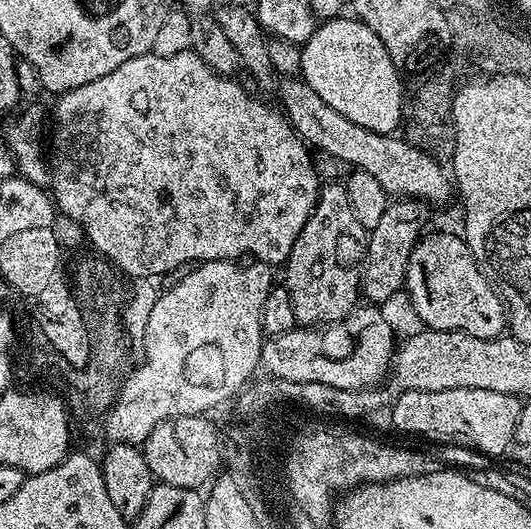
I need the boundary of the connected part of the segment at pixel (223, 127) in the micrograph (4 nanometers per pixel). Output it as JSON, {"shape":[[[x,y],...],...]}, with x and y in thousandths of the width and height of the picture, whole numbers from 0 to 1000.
{"shape":[[[363,95],[345,96],[343,100],[328,100],[328,108],[298,108],[290,102],[262,104],[245,115],[237,115],[232,123],[222,123],[222,130],[200,138],[200,146],[185,146],[185,153],[169,153],[162,161],[147,161],[147,168],[132,168],[122,180],[111,181],[104,189],[105,204],[94,210],[94,225],[105,234],[94,240],[94,321],[98,327],[98,342],[94,348],[94,367],[102,378],[102,389],[115,406],[136,410],[158,435],[160,454],[168,461],[171,457],[183,467],[186,480],[198,490],[205,490],[217,499],[226,497],[230,509],[237,509],[237,516],[256,522],[262,527],[286,527],[294,520],[309,520],[315,512],[324,512],[330,505],[339,505],[345,497],[352,501],[367,499],[371,493],[452,493],[458,482],[475,482],[476,491],[503,497],[507,501],[540,499],[546,486],[546,471],[554,471],[554,456],[561,456],[561,440],[569,440],[569,425],[576,425],[576,418],[588,406],[588,399],[595,393],[595,374],[603,369],[606,342],[595,331],[595,321],[588,310],[589,287],[578,270],[567,263],[565,255],[542,233],[540,223],[525,208],[520,210],[512,202],[503,202],[490,187],[480,187],[463,166],[452,157],[443,157],[443,147],[414,140],[367,102]]]}

